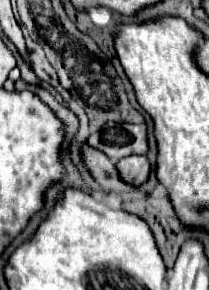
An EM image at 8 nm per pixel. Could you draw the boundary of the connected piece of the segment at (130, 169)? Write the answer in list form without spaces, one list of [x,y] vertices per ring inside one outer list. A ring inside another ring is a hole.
[[[130,155],[130,157],[120,159],[118,171],[122,173],[122,179],[124,179],[126,183],[142,185],[142,183],[146,183],[148,177],[150,177],[150,161],[148,161],[148,157]]]

